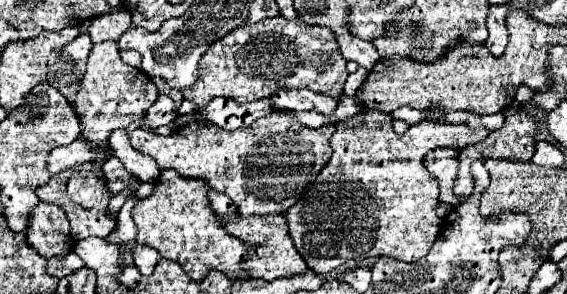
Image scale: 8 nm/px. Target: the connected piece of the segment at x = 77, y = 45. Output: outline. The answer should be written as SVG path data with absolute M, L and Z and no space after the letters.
M88 29L80 33L72 43L54 49L48 57L48 83L56 87L68 103L74 103L74 95L82 75L86 71L86 59L92 49Z

